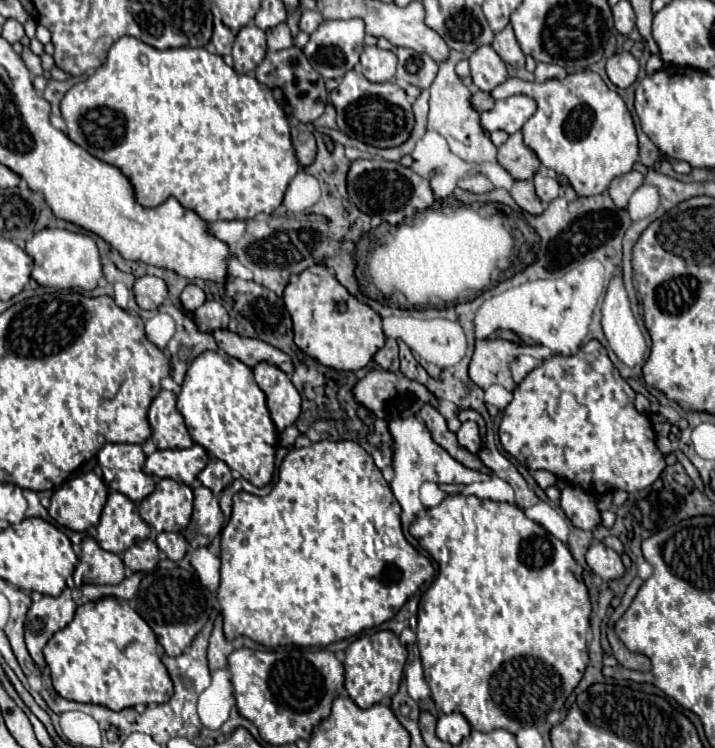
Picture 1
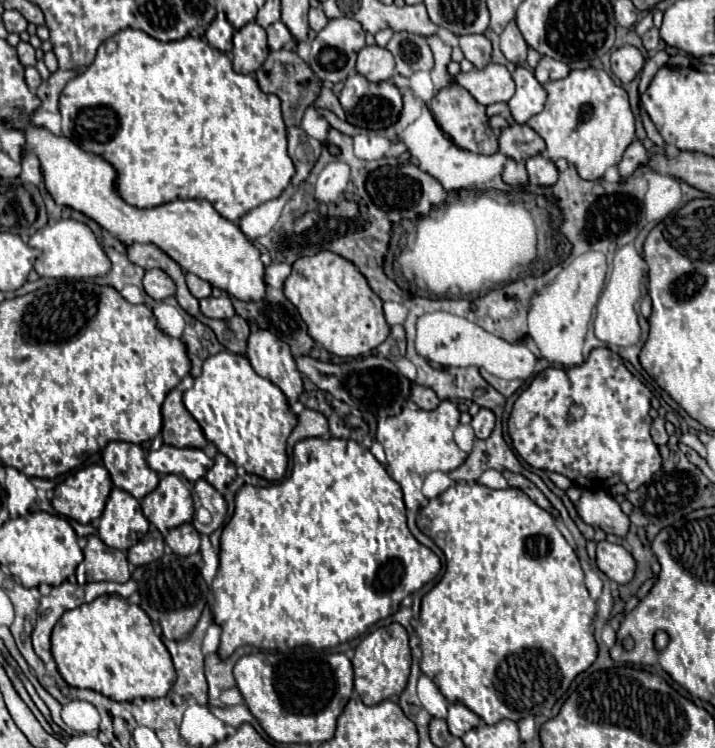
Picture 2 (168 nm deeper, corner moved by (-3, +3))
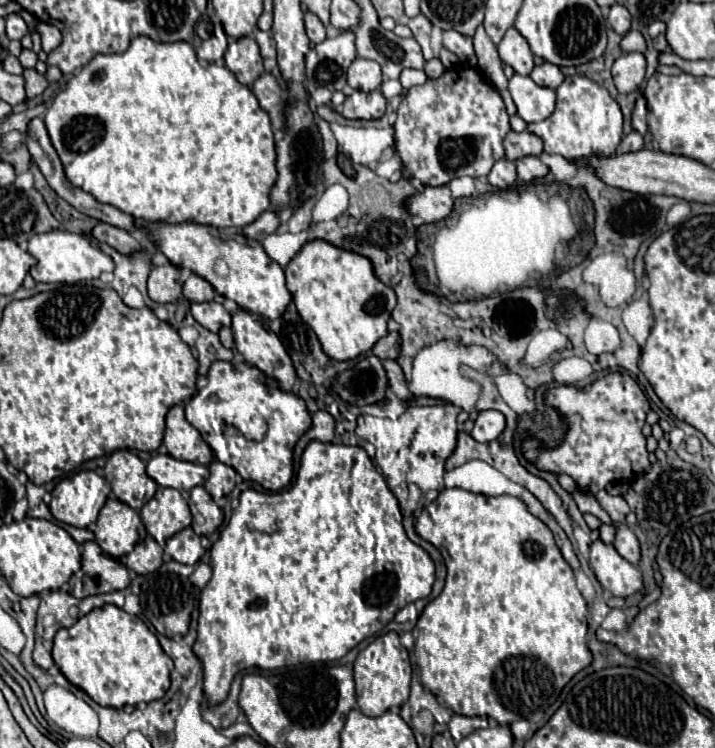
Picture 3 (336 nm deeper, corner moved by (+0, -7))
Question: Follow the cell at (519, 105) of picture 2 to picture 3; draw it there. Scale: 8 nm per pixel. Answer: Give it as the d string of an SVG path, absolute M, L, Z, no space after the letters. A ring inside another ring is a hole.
M513 74L509 80L509 92L515 100L517 114L525 122L541 122L555 108L555 90L535 84L529 76Z

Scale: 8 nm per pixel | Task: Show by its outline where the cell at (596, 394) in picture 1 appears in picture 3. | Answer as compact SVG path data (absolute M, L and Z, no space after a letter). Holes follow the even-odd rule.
M613 372L593 382L589 390L559 386L545 394L545 402L557 408L569 422L569 432L555 450L541 450L539 442L527 438L523 442L525 458L541 470L569 474L585 492L597 494L611 482L631 482L649 470L645 436L641 428L649 412L649 400L629 374Z

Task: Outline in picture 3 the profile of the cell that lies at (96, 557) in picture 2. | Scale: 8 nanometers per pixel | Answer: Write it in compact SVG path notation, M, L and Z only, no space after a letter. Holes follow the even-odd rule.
M97 542L83 544L83 560L78 574L83 582L80 591L79 585L74 587L78 578L74 576L72 579L72 594L77 599L123 590L131 581L129 570L119 560L107 556Z

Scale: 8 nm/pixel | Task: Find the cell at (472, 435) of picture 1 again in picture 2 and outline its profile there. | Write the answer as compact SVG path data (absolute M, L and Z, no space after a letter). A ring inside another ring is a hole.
M480 408L480 412L472 418L470 426L472 426L476 438L484 440L484 438L490 436L490 432L492 432L492 428L494 428L494 422L496 422L494 414L492 414L490 410L486 410L486 408Z

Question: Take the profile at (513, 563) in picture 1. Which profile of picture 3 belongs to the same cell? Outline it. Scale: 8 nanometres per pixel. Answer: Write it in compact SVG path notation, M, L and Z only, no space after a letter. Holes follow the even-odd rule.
M443 488L439 492L439 496L425 506L425 510L421 512L421 516L415 522L415 532L431 542L435 548L439 548L439 552L443 554L445 566L447 566L447 580L445 580L445 588L443 592L431 600L425 610L421 612L419 620L417 620L417 636L415 636L415 658L417 658L417 666L421 672L421 682L427 690L431 690L437 698L441 698L447 708L451 708L455 714L463 714L463 716L485 716L485 718L493 718L499 724L511 724L515 720L531 720L537 712L545 712L559 696L559 692L563 690L563 686L583 668L587 668L591 664L591 652L587 648L587 604L581 596L581 592L577 590L575 584L575 574L571 570L571 566L565 562L565 558L561 556L559 548L555 546L553 534L551 530L539 520L535 518L527 506L523 504L521 498L515 496L483 496L483 494L473 494L467 490L459 490L459 488Z

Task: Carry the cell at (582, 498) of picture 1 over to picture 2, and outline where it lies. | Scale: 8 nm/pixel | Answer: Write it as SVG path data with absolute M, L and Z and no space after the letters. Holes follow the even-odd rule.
M582 490L580 500L576 502L576 512L586 524L620 538L624 538L630 526L630 520L620 510L620 504L604 490Z

